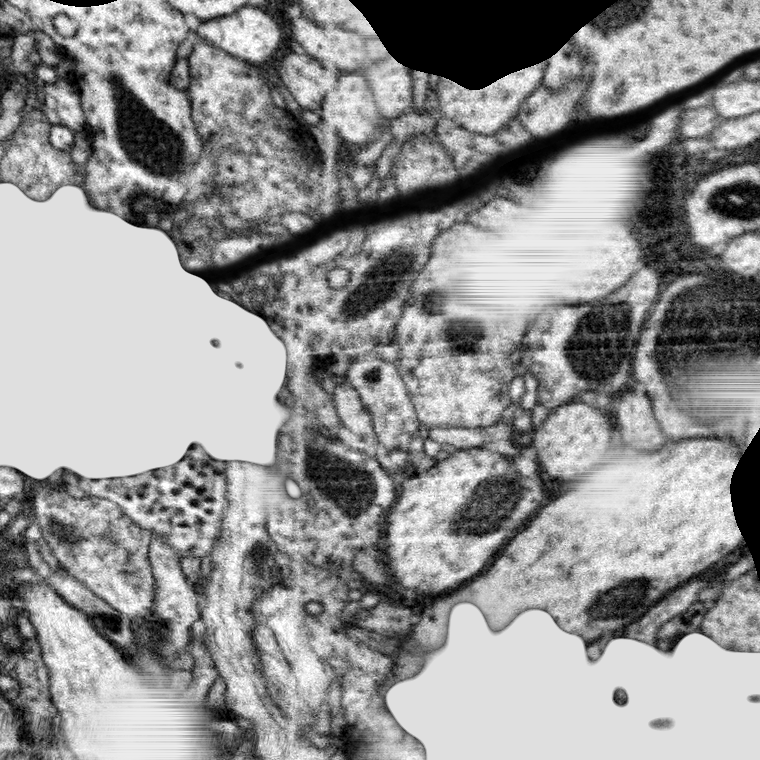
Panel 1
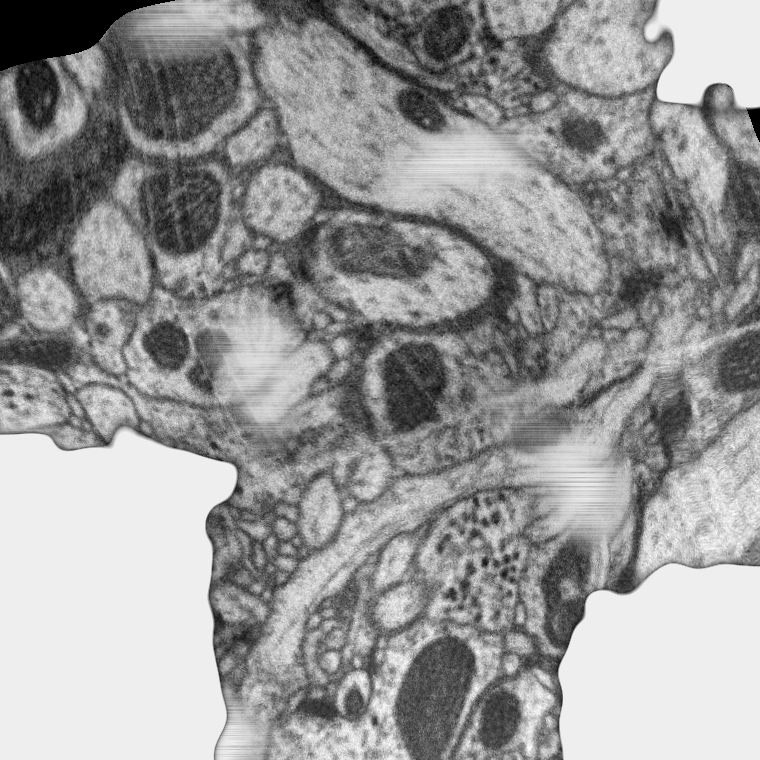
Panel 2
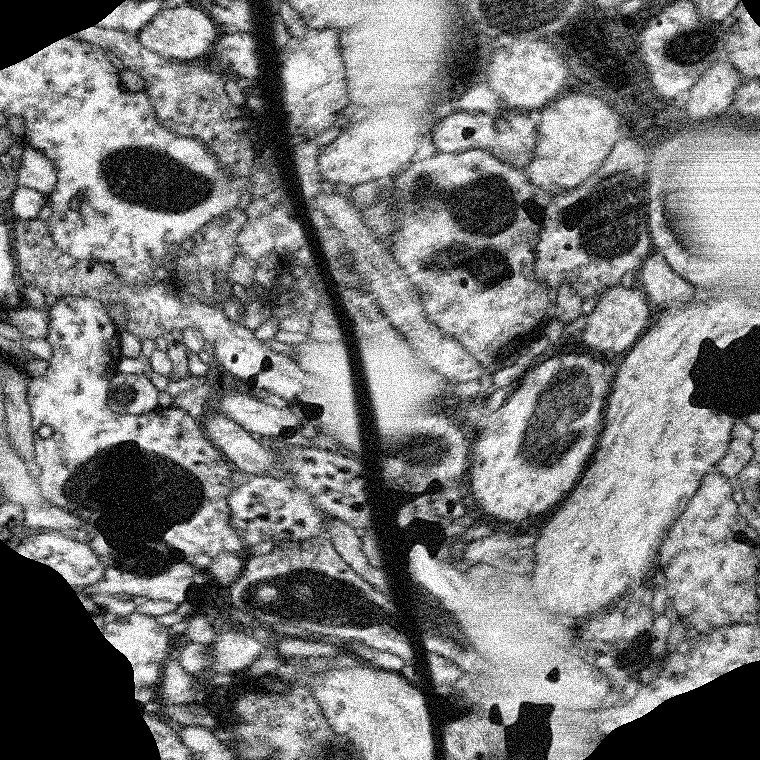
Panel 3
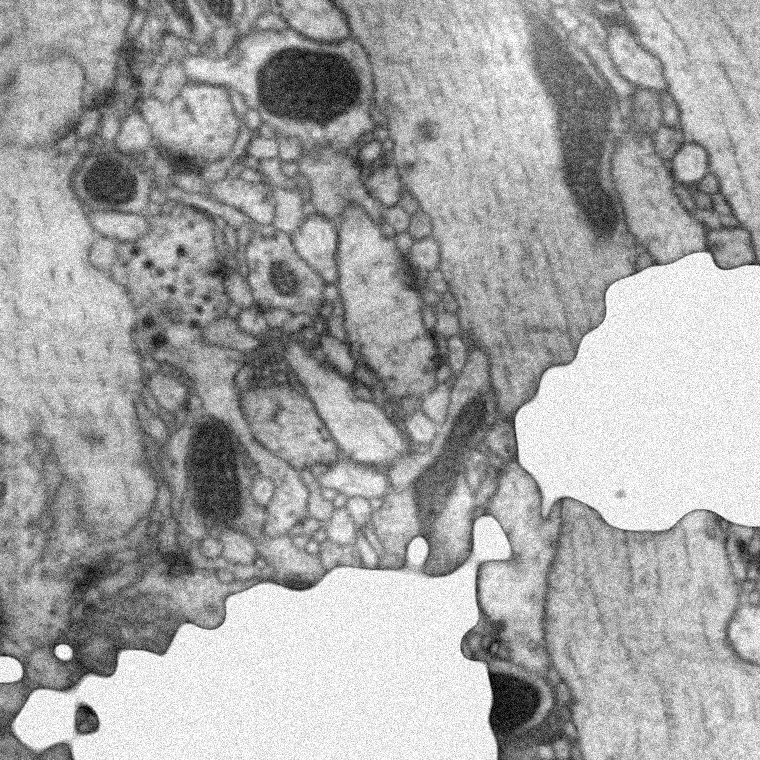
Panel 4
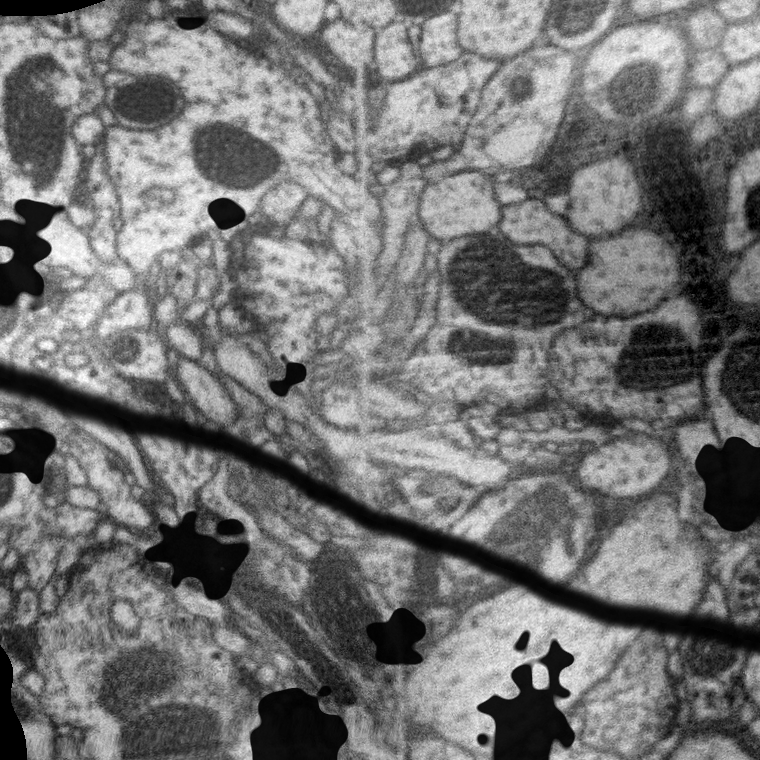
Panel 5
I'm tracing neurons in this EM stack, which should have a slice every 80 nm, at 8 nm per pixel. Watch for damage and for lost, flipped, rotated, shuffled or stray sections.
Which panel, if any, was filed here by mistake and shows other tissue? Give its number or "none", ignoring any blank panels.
4

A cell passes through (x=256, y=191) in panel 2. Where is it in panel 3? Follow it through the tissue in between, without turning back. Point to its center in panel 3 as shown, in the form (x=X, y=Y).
(x=621, y=314)

